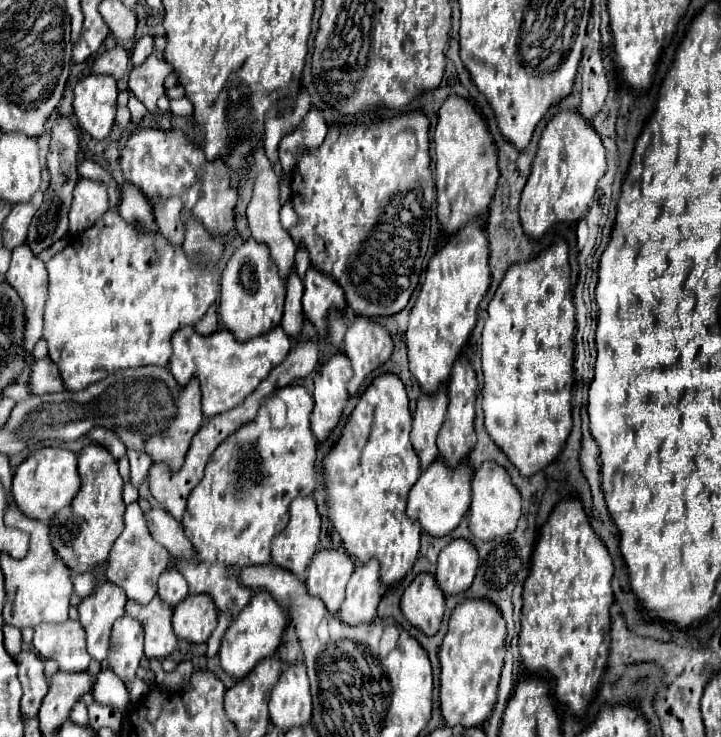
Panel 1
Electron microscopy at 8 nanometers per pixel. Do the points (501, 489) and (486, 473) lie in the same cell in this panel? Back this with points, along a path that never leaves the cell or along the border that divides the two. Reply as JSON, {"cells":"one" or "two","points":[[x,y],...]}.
{"cells":"one","points":[[490,484]]}

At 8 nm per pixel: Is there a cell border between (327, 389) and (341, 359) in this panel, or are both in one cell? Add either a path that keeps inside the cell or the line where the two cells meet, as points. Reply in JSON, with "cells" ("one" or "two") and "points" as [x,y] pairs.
{"cells":"one","points":[[333,389]]}

